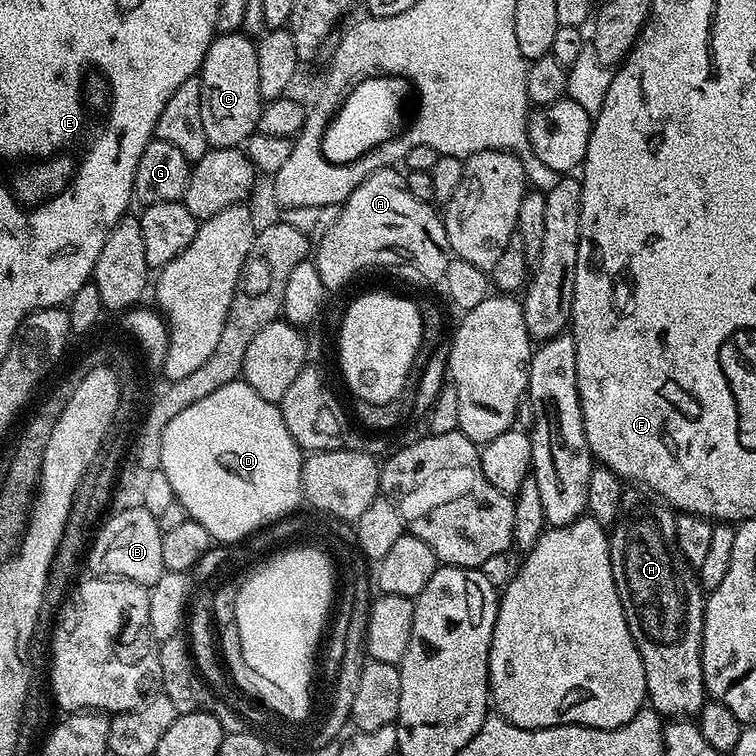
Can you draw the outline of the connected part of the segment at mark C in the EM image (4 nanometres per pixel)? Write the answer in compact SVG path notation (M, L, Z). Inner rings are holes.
M225 32L206 50L199 73L202 86L202 127L213 148L238 148L258 126L262 101L258 90L258 54L253 37L244 32Z

